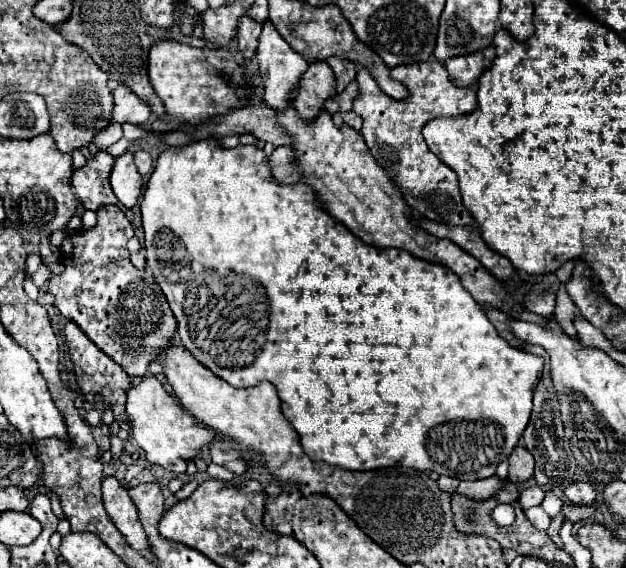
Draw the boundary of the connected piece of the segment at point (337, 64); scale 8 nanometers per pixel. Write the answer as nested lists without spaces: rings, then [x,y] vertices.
[[[330,58],[326,60],[326,64],[334,70],[334,76],[336,76],[336,90],[342,92],[348,82],[352,82],[356,78],[356,66],[350,62],[350,60],[344,60],[344,58]]]

